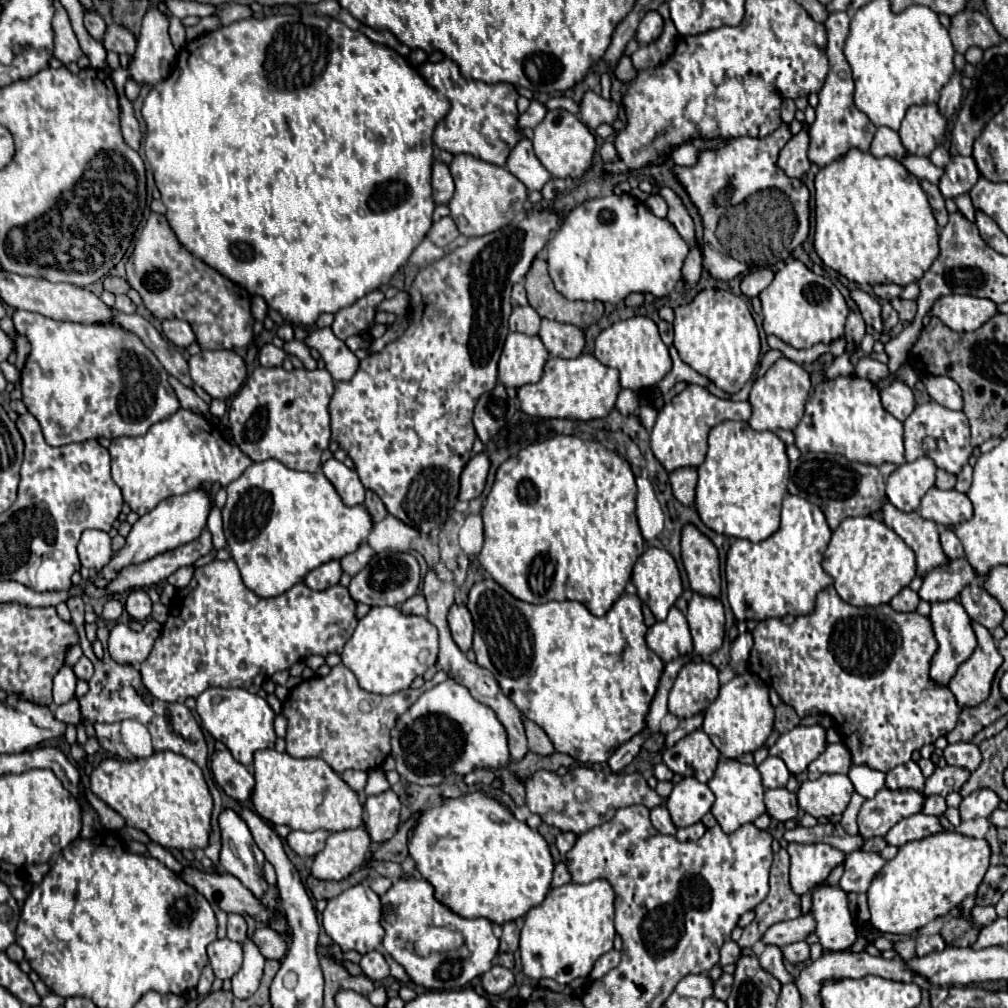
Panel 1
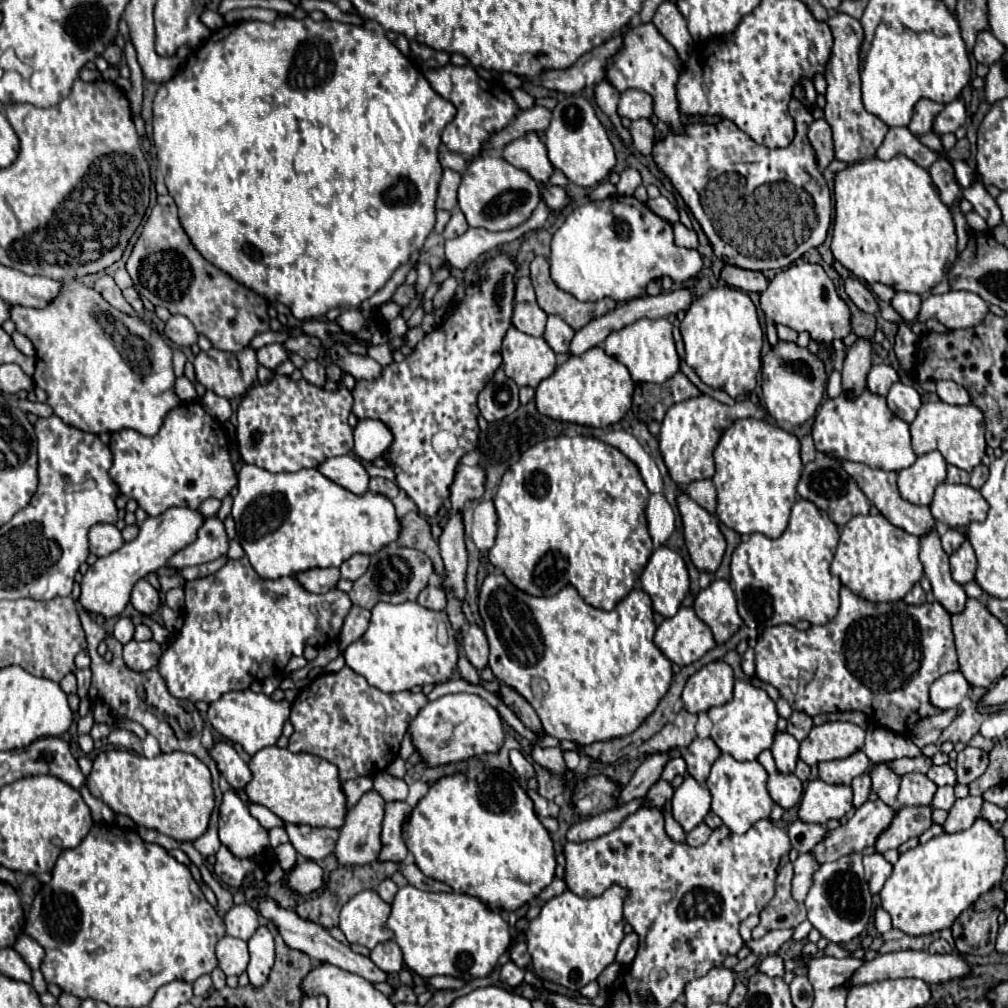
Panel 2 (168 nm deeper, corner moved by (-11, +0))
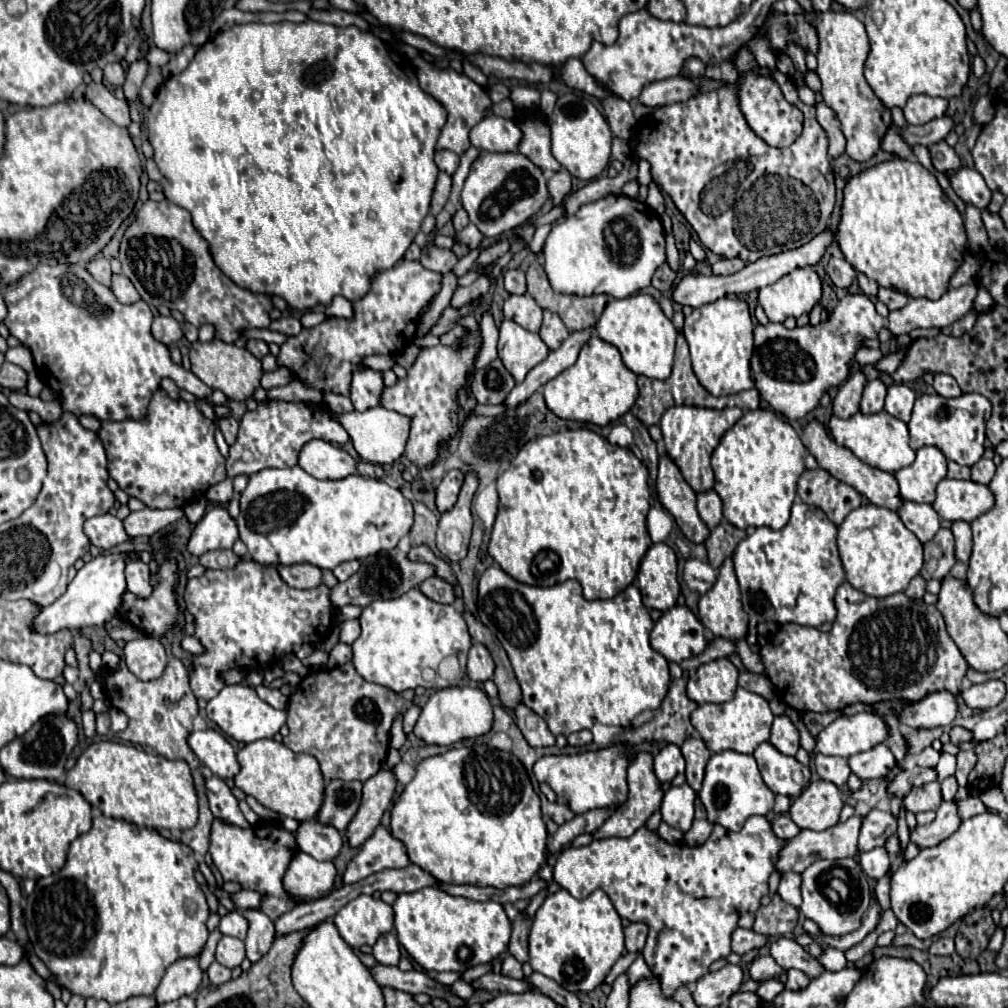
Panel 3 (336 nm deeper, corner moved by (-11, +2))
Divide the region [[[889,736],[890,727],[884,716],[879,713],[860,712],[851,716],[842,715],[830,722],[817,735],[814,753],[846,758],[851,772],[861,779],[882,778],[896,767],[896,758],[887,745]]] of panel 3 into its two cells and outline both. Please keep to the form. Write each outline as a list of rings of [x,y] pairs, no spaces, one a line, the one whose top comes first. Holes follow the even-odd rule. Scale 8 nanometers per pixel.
[[[879,713],[842,715],[817,735],[814,753],[849,758],[867,752],[877,744],[889,742],[889,736],[890,727]]]
[[[887,743],[877,744],[867,752],[853,754],[846,759],[851,772],[861,779],[882,778],[896,767],[896,758]]]

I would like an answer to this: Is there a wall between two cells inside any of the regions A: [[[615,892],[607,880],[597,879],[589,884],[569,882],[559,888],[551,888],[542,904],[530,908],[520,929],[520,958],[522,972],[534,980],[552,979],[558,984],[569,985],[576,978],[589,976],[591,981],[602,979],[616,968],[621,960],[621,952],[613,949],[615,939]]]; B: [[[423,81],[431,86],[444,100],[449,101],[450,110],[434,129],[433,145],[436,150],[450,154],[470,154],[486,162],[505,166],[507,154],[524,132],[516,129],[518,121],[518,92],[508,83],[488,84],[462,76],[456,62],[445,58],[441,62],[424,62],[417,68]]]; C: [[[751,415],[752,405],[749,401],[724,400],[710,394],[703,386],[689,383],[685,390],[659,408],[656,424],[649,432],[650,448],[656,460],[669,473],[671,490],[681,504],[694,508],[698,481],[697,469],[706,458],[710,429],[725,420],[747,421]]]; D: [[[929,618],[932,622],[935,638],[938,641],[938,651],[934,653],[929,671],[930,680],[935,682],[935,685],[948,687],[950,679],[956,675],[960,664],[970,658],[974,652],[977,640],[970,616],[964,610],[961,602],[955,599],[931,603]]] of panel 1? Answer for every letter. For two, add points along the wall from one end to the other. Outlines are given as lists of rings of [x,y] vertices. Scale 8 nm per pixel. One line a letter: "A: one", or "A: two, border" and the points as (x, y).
A: two, border (612, 949), (610, 948), (606, 951), (593, 964), (589, 975)
B: one
C: two, border (696, 469), (694, 467), (678, 467), (669, 473)
D: one

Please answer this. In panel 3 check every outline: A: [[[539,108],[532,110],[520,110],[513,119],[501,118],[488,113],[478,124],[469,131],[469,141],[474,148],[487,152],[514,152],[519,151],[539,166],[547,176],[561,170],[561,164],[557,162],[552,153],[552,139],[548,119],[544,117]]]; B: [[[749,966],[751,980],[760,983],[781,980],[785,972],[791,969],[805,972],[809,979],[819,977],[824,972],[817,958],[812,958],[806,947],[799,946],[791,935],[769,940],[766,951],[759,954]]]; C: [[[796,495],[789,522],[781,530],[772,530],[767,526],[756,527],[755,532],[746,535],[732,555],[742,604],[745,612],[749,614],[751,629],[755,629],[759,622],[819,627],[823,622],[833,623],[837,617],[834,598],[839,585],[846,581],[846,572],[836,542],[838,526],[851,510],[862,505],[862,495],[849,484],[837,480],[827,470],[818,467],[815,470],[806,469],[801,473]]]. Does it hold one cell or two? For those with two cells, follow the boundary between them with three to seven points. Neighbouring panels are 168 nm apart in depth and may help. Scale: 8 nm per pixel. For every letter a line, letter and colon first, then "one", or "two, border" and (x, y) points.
A: two, border (512, 119), (521, 135), (516, 145), (517, 150)
B: two, border (765, 951), (775, 961), (785, 971)
C: two, border (797, 498), (818, 507), (837, 526)

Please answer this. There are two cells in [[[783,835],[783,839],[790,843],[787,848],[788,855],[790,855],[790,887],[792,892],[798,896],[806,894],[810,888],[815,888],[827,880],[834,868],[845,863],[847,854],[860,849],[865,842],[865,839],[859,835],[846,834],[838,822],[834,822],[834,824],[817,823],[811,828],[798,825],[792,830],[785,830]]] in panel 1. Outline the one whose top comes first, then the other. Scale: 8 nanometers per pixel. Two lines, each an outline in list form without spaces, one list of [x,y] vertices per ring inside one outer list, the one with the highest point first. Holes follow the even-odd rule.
[[[838,822],[819,824],[811,828],[805,828],[798,825],[784,831],[784,838],[789,843],[797,844],[817,844],[824,843],[833,846],[834,849],[841,850],[844,854],[851,854],[860,849],[865,842],[865,839],[857,836],[849,836],[842,829]]]
[[[790,843],[787,852],[790,855],[790,887],[798,896],[822,884],[832,870],[845,863],[847,858],[841,850],[824,843],[808,845]]]

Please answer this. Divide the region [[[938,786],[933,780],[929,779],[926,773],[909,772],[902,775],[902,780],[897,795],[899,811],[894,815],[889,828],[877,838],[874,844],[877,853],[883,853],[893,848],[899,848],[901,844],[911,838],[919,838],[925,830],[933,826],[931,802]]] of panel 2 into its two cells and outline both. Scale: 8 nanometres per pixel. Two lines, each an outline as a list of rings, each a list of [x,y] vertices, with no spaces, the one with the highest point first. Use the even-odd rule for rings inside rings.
[[[926,773],[904,774],[897,795],[898,806],[930,806],[937,789],[938,786]]]
[[[899,806],[889,828],[877,838],[874,844],[877,853],[883,853],[911,838],[919,838],[925,830],[933,826],[932,809],[930,806]]]

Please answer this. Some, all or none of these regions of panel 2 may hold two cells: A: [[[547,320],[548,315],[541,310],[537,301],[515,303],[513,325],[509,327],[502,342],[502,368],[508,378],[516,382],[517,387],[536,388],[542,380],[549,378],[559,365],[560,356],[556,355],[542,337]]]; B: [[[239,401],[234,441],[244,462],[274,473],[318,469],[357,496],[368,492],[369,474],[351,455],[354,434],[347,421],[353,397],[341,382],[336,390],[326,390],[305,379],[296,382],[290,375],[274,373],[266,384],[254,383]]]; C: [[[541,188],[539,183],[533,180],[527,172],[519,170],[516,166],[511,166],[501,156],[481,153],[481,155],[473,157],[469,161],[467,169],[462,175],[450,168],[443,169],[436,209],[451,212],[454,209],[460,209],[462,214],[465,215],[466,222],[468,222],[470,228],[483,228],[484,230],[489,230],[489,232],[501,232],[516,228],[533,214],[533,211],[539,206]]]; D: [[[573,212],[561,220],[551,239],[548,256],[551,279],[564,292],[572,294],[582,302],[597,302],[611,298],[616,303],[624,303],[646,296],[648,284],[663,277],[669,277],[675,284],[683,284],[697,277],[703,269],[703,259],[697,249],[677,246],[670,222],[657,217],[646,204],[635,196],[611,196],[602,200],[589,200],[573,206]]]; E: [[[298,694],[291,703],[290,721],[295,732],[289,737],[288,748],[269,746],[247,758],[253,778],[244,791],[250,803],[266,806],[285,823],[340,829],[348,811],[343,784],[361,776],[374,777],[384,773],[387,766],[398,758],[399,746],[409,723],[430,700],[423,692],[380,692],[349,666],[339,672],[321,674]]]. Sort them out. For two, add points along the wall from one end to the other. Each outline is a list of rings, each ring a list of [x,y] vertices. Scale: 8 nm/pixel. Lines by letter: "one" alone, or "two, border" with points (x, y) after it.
A: two, border (513, 324), (521, 331), (541, 337)
B: two, border (350, 454), (329, 457), (318, 468)
C: two, border (462, 175), (457, 189), (458, 208)
D: one
E: two, border (287, 748), (296, 752), (313, 753), (327, 759), (336, 767), (338, 776), (343, 783)

